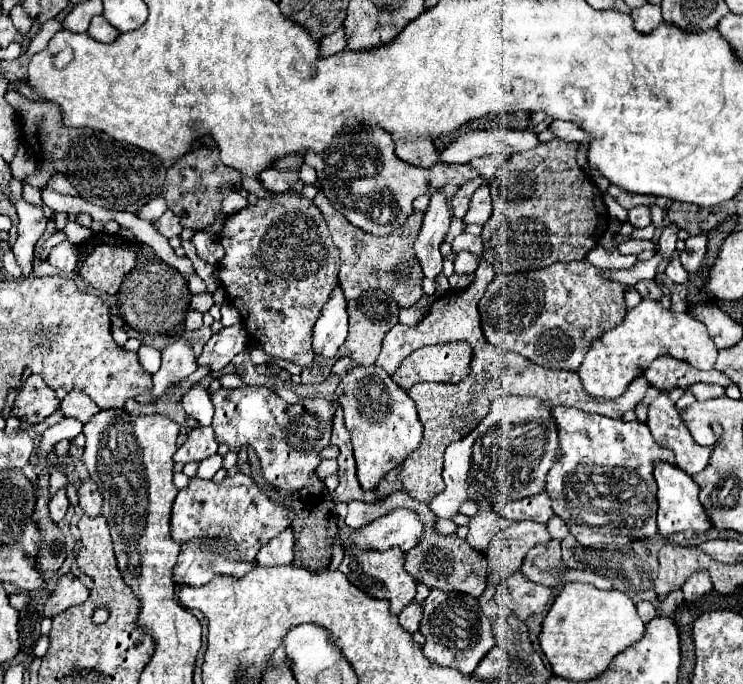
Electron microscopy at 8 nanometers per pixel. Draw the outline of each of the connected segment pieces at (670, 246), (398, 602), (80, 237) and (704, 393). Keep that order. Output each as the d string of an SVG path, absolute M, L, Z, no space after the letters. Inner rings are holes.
M668 224L664 230L662 230L662 236L658 240L658 252L664 256L664 258L672 258L674 254L674 244L678 240L678 226L676 224Z
M346 548L344 560L340 564L340 572L346 574L346 578L360 588L362 592L380 598L380 600L388 600L390 602L390 612L392 614L400 614L412 600L416 594L416 582L412 580L412 576L404 570L404 552L400 552L398 548L394 550L386 550L386 552L376 552L376 550L364 550L360 552L358 548ZM360 564L362 564L362 572L360 574Z
M70 220L66 223L64 233L67 240L74 245L85 243L93 235L91 229L82 227L78 223Z
M694 384L690 386L690 392L696 396L696 400L710 400L710 398L718 398L724 396L724 388L718 384Z

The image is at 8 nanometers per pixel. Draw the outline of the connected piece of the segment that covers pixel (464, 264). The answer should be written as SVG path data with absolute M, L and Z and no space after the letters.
M460 252L460 254L456 254L456 260L454 260L454 272L472 274L478 268L478 262L480 262L480 258L474 256L472 252Z

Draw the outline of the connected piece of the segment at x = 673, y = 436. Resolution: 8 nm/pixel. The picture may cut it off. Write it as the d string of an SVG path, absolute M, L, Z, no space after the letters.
M662 392L650 402L646 424L660 446L674 450L678 468L684 468L684 472L690 476L704 470L714 447L700 446L694 442L668 394Z

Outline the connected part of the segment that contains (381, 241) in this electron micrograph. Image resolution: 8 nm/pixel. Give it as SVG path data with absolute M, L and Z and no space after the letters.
M318 192L314 198L314 204L322 212L324 220L328 222L332 240L340 252L340 274L338 280L342 284L346 300L356 300L362 292L366 290L380 290L388 296L392 296L400 308L410 308L422 298L422 268L414 252L414 240L422 228L422 212L414 212L392 236L372 236L368 232L358 230L356 226L348 224L340 212L336 212L330 204L328 198Z

